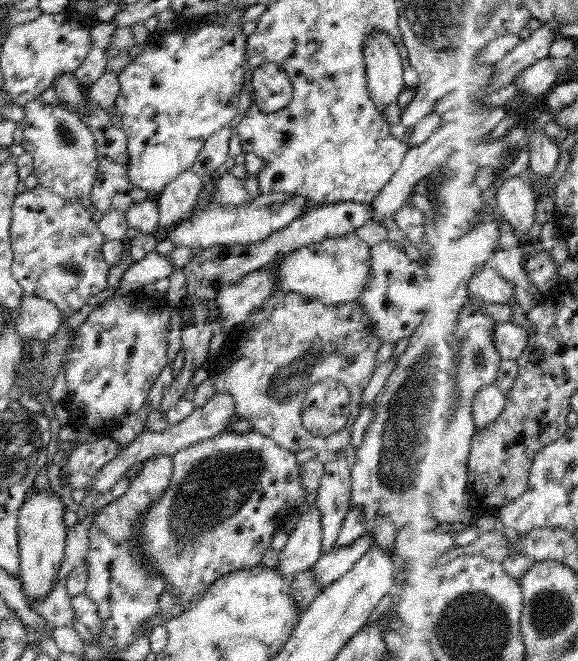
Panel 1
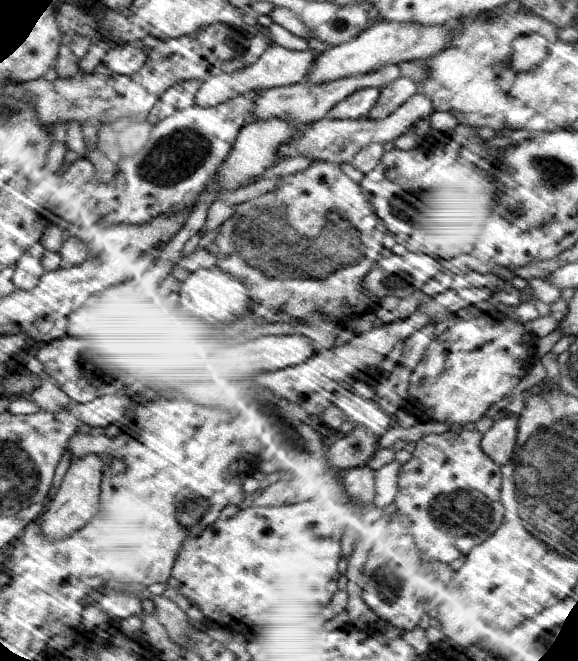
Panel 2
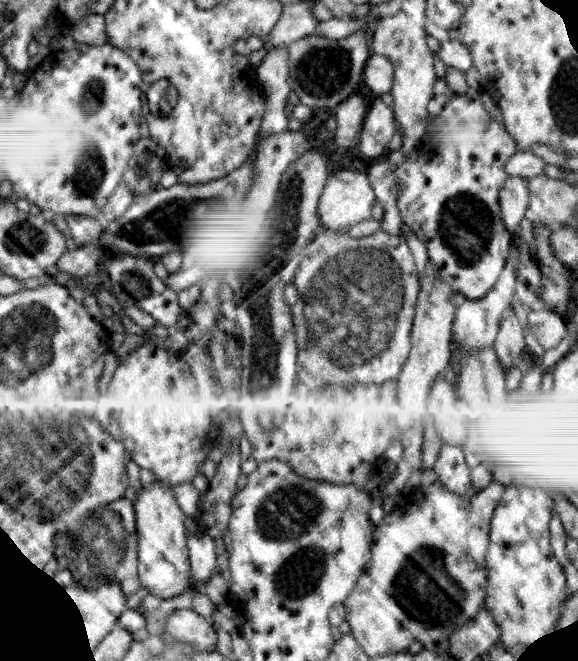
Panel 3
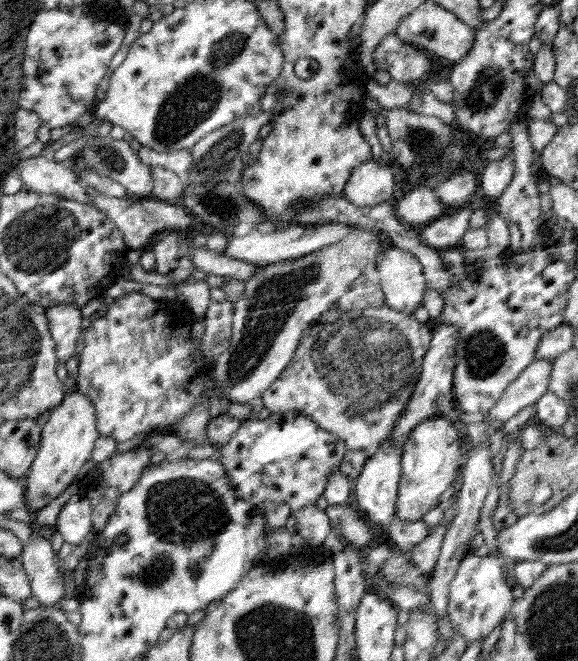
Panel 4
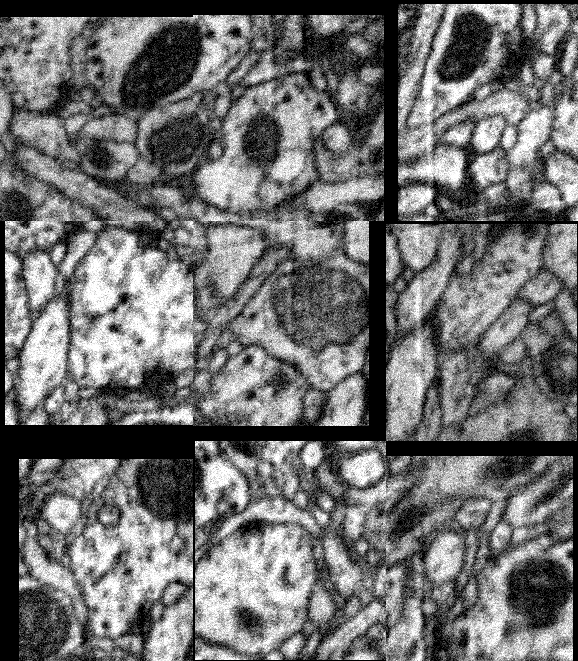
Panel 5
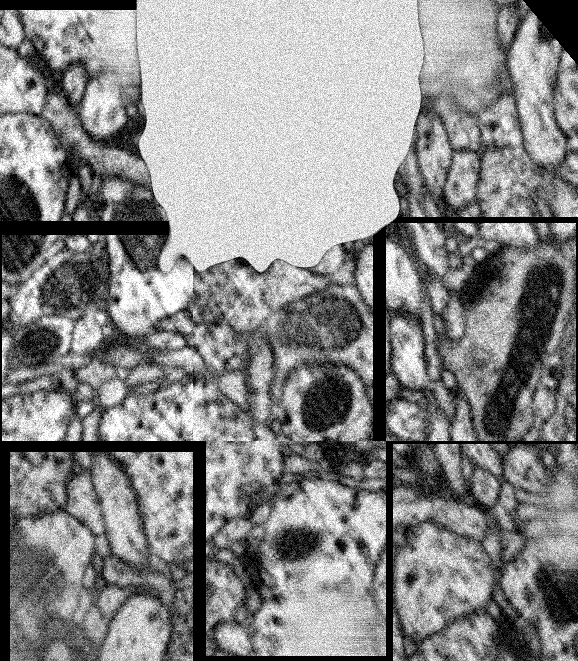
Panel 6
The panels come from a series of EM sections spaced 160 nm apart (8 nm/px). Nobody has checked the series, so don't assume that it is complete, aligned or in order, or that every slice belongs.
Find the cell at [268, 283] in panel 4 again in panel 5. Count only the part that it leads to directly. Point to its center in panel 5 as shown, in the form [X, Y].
[232, 250]

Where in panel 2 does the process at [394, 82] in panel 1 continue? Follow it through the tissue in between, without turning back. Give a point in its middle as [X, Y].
[76, 501]

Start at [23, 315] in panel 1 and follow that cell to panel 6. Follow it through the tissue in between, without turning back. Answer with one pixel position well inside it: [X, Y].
[84, 503]

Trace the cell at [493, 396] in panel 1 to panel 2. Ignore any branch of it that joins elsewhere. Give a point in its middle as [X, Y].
[278, 66]

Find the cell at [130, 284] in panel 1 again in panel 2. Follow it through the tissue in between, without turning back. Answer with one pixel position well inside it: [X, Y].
[358, 410]

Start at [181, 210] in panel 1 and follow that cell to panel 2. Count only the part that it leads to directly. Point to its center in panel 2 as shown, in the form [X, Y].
[357, 447]

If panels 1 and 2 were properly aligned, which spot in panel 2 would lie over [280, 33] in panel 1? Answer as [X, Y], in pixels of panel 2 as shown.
[154, 555]

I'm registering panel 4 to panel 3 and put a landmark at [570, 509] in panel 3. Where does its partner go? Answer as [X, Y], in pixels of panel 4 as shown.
[425, 644]

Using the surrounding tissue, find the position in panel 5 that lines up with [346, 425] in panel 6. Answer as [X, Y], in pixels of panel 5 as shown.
[285, 401]

